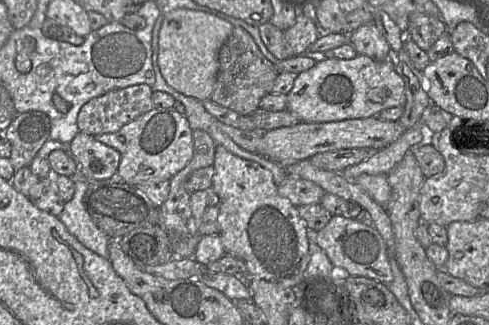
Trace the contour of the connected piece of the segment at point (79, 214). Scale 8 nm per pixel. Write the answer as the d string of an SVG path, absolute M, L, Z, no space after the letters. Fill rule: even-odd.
M75 182L74 196L70 201L65 202L58 218L85 247L108 259L109 237L94 223L84 206L87 188L88 183Z

